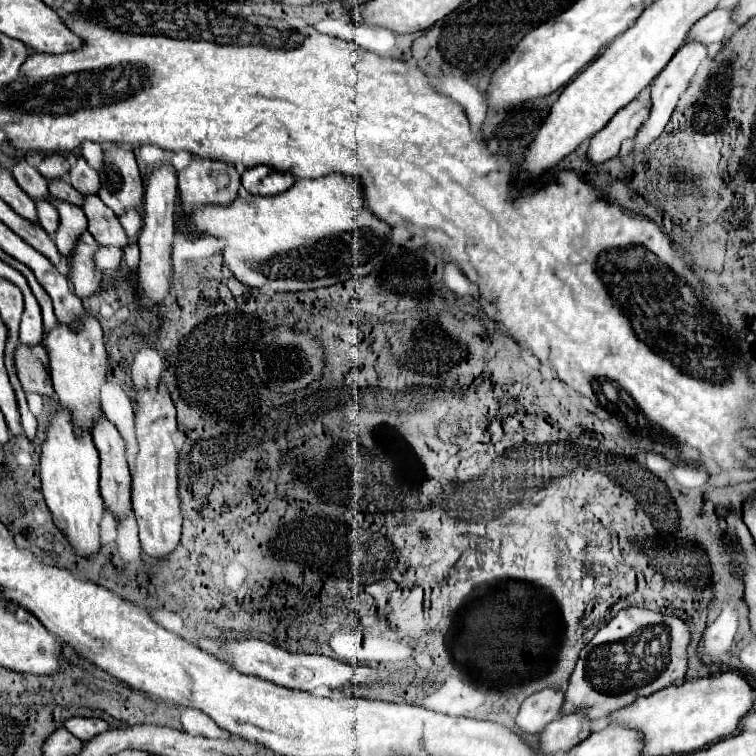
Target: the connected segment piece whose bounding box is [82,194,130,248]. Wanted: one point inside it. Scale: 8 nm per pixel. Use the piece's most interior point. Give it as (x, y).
(102, 223)

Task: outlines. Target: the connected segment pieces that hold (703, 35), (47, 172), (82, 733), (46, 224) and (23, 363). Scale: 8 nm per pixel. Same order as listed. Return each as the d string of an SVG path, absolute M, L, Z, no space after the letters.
M724 8L724 10L712 10L696 28L692 28L688 40L700 40L704 44L714 44L722 42L724 36L734 30L734 8Z
M50 154L50 156L44 156L44 160L40 162L38 170L48 180L50 178L66 178L68 170L70 170L70 164L68 164L68 160L62 154Z
M70 718L66 722L66 728L80 740L88 742L92 738L96 738L100 732L108 732L110 726L108 722L100 720L100 718Z
M38 200L36 202L36 212L38 212L38 222L40 226L48 232L48 236L54 240L54 232L58 228L58 212L56 208L52 208L52 204L48 204L46 200Z
M20 344L14 352L14 362L24 392L54 396L52 378L48 370L48 356L44 356L44 348L40 348L40 344L36 346Z

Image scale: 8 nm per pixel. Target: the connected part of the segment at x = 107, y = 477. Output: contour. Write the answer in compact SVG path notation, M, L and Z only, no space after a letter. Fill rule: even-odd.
M100 414L92 428L100 452L100 494L116 518L130 510L130 470L126 462L126 440L118 428Z

